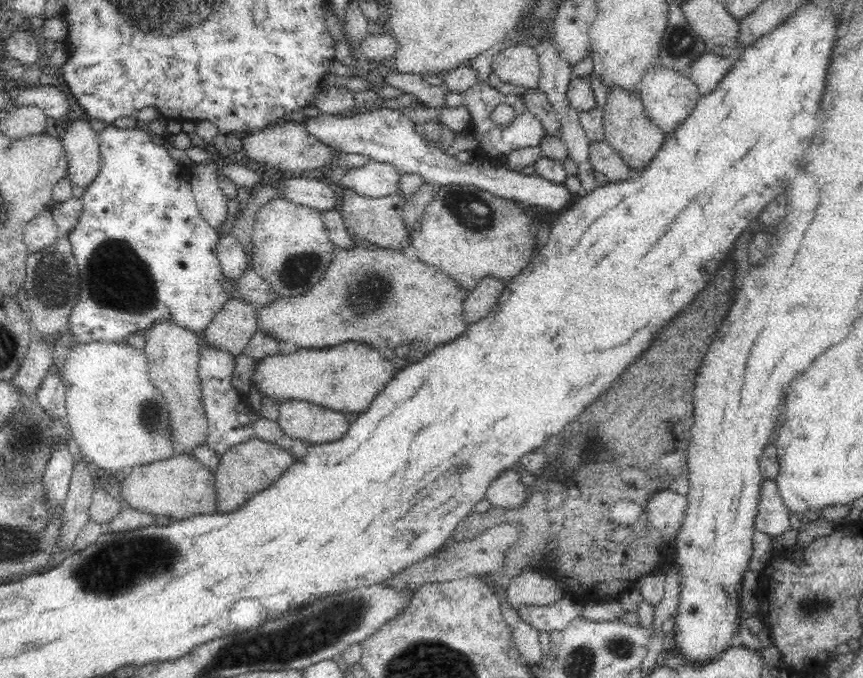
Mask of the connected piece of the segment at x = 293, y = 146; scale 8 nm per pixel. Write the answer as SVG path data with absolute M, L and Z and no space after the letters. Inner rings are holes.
M286 121L253 134L240 138L242 151L247 156L251 166L266 166L267 168L281 169L282 171L302 172L305 170L326 169L335 152L312 136L300 122Z

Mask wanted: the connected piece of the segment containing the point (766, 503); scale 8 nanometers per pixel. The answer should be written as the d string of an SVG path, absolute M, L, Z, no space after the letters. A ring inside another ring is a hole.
M764 480L758 495L754 530L778 536L790 530L789 513L784 509L775 480Z

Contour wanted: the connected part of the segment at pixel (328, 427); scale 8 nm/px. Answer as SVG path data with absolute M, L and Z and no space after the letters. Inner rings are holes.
M286 399L278 405L277 423L282 431L309 446L337 441L350 426L345 414L306 401Z

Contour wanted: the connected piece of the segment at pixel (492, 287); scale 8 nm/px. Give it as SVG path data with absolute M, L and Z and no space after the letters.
M492 275L481 278L480 282L468 291L463 304L463 318L467 324L484 318L498 304L507 281L494 278Z

